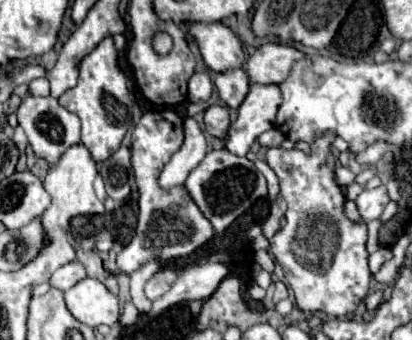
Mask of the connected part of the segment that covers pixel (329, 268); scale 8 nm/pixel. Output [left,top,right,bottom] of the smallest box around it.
[266,131,370,317]

